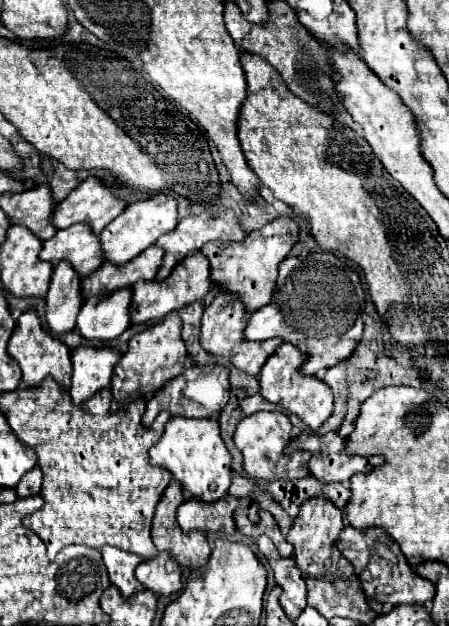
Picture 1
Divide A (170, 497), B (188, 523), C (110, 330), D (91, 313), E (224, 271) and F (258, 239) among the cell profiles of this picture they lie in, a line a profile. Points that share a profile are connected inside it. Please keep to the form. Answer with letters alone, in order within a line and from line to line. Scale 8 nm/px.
A
B
C D
E F

